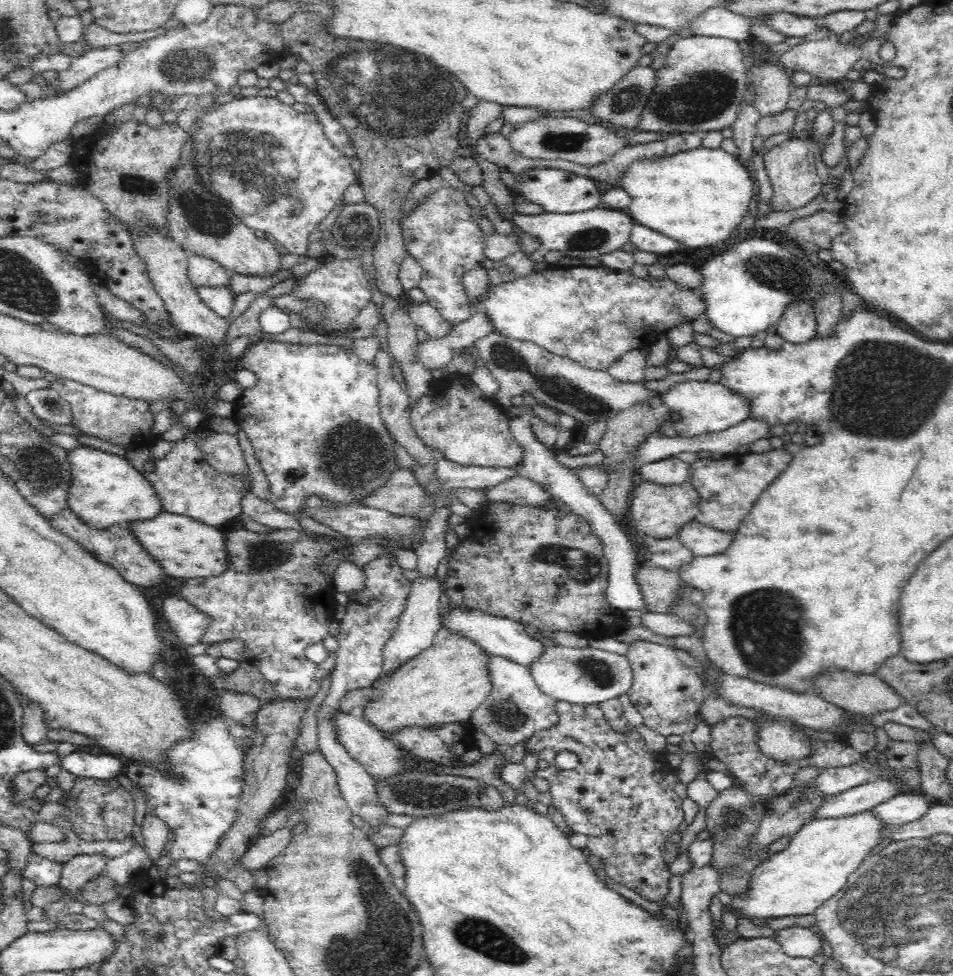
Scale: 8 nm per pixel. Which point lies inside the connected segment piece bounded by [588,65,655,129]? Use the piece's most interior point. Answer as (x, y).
(622, 105)

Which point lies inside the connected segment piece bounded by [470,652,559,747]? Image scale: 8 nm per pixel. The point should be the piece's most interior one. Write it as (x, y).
(515, 709)

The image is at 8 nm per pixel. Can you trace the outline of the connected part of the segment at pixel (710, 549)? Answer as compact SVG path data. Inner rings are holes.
M701 519L683 524L678 532L678 540L690 549L693 556L712 556L714 553L722 553L733 540L731 533L714 530Z

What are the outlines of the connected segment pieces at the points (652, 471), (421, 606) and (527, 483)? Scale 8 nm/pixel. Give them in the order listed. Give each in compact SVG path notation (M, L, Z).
M674 457L646 463L639 466L643 480L650 480L656 484L682 484L689 480L691 465Z
M418 574L418 578L411 582L410 592L408 592L408 598L406 598L404 610L400 614L398 626L393 635L387 640L383 650L381 676L386 676L388 672L398 668L406 660L420 654L432 644L433 638L441 627L438 606L440 606L440 594L444 590L444 582L440 582L440 580L442 578L435 574L432 574L432 576Z
M517 474L512 476L508 480L502 480L500 484L491 485L490 488L478 488L484 489L484 494L486 494L487 502L485 505L490 503L512 503L512 504L544 504L550 494L542 491L542 487L539 484L536 484L533 480Z

